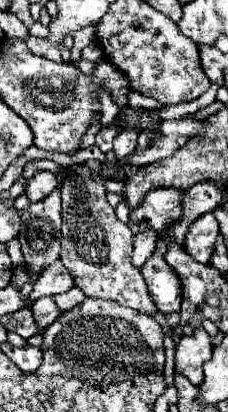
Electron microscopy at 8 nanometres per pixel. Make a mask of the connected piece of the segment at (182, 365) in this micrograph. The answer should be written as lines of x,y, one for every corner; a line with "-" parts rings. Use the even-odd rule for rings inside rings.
200,327
190,337
182,337
176,343
176,373
184,375
192,385
200,385
202,365
212,357
212,341

